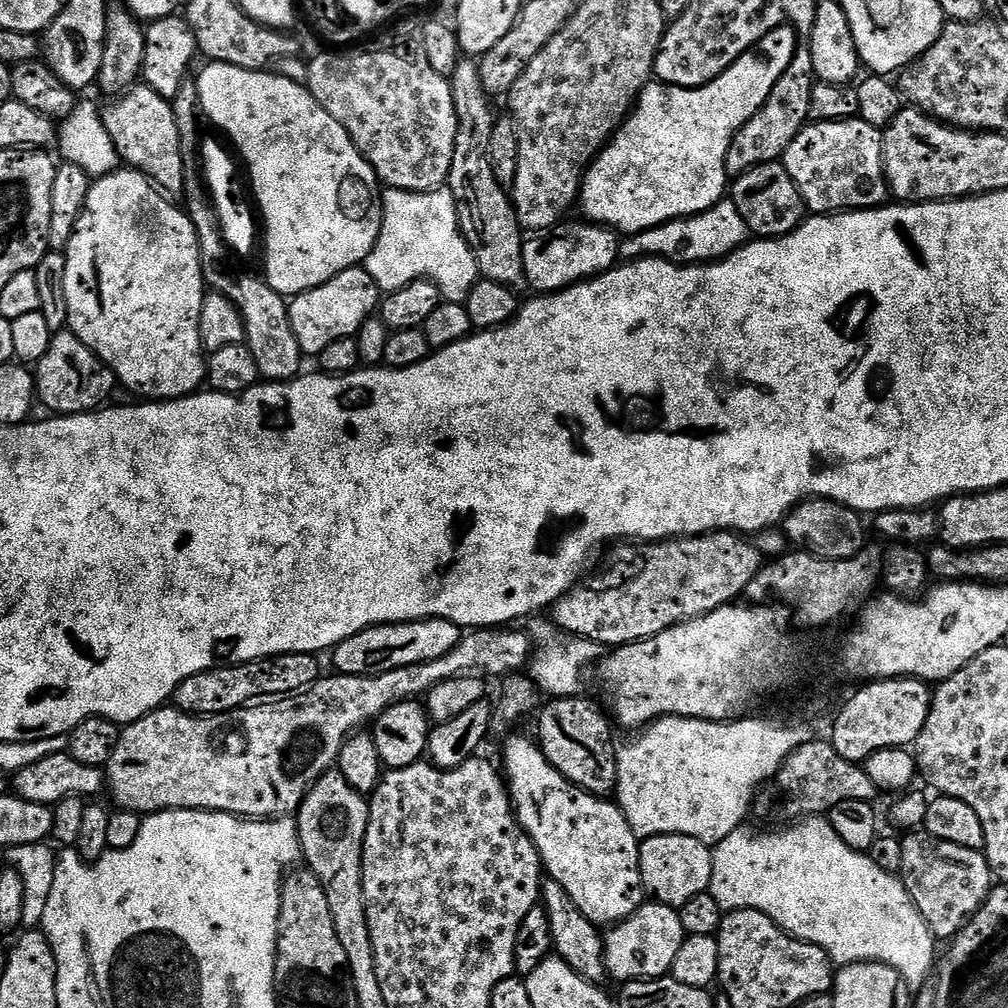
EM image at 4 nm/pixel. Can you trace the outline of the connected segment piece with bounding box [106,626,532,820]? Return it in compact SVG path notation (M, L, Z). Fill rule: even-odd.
M504 626L498 628L478 628L461 635L458 646L454 646L448 654L442 654L442 658L434 658L430 662L422 662L414 666L402 666L398 670L390 670L386 674L378 674L377 676L325 675L323 678L317 680L311 688L305 688L302 692L289 694L283 698L276 698L271 702L256 702L251 706L238 708L235 712L220 712L217 716L190 716L186 712L181 712L180 709L175 706L158 708L155 712L146 714L141 720L135 720L133 724L127 725L127 727L121 731L117 745L114 747L114 752L106 765L107 791L109 793L112 791L113 798L120 803L117 805L125 812L151 814L153 812L194 808L206 812L228 812L232 816L243 816L254 820L271 820L282 816L292 816L293 814L299 813L300 803L304 801L306 794L312 789L316 779L335 765L336 759L340 757L342 746L348 741L348 737L353 735L357 730L371 725L376 717L381 716L392 704L397 704L403 700L414 700L423 697L431 688L438 686L438 682L446 682L450 678L470 676L473 674L483 674L485 677L500 676L499 678L507 678L513 674L519 673L532 658L532 641L528 639L527 631L508 631L512 630Z

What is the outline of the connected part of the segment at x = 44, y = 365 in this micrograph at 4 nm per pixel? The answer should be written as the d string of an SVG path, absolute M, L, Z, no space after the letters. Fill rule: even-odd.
M71 330L55 333L50 342L50 350L34 366L36 394L39 403L49 408L49 413L62 416L77 416L80 412L97 411L104 400L115 388L118 388L116 375L98 358L86 342L82 342Z

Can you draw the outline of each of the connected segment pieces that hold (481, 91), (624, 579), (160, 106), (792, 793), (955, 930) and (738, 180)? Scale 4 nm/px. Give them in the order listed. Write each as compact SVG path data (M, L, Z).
M462 58L450 77L454 106L458 118L458 134L454 142L454 158L446 186L452 192L460 233L474 254L480 276L513 290L528 288L528 272L524 269L525 233L516 217L516 208L505 185L494 178L490 166L490 134L497 117L492 116L490 97L482 86L480 66L475 59Z
M731 530L655 542L636 542L625 548L628 549L618 553L616 561L605 572L589 580L581 579L556 601L550 616L557 628L570 636L593 640L609 649L636 644L639 640L654 638L662 634L662 630L670 630L676 624L710 614L723 604L739 601L762 566L762 557L755 545Z
M137 82L127 89L119 98L112 98L102 108L104 125L114 142L116 152L127 167L144 173L165 196L176 198L184 190L184 163L178 138L178 122L174 118L174 110L169 101L163 100L148 84Z
M813 738L798 746L767 784L757 791L750 809L764 826L791 826L810 816L823 817L840 802L872 802L878 796L870 774L855 760L842 758L827 739Z
M923 830L909 831L900 844L902 866L898 875L901 882L937 941L951 941L984 905L984 899L994 887L988 859L983 851L934 838Z
M783 163L759 164L748 172L735 177L730 184L730 199L738 206L738 214L746 222L749 233L756 238L784 236L792 232L806 219L806 209L794 178L786 174Z

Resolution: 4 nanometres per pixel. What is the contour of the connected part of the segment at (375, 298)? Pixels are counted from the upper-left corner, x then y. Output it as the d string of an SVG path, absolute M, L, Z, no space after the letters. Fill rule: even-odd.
M363 266L342 270L342 274L330 278L330 282L291 297L288 305L290 326L294 326L301 353L305 357L319 358L330 342L356 336L361 326L379 309L381 299L380 288Z

